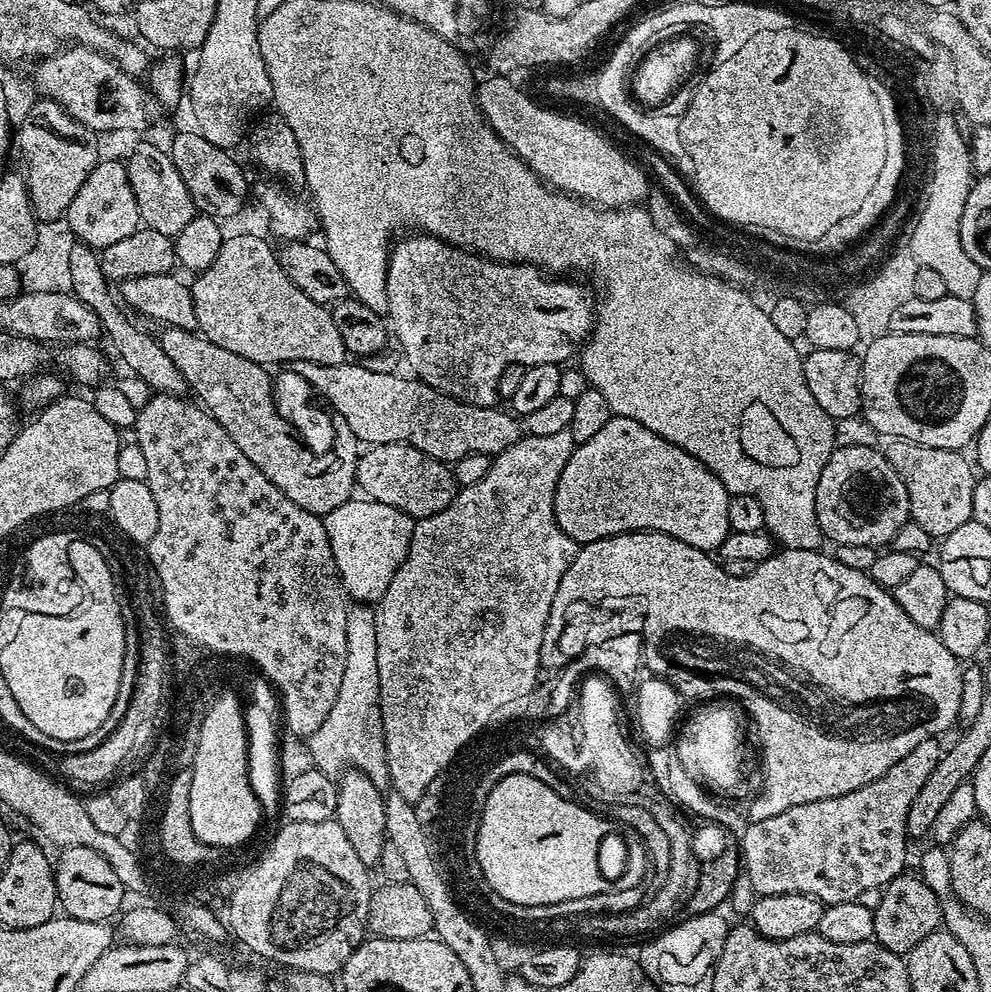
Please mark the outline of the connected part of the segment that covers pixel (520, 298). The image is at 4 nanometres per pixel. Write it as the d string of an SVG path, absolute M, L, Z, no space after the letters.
M408 234L400 239L397 239L391 245L388 253L388 269L386 270L386 302L388 303L388 310L386 320L390 325L391 335L396 335L396 340L400 343L401 350L404 351L405 362L412 367L411 375L415 379L421 380L422 383L429 384L436 392L442 392L445 396L452 396L456 400L474 406L497 407L498 401L501 399L498 390L498 378L502 374L502 370L506 370L506 366L511 364L527 366L533 363L534 358L555 357L557 361L568 362L564 360L570 359L572 355L573 359L581 345L587 341L594 323L594 296L591 296L582 285L575 284L572 281L575 279L553 278L537 268L535 264L514 264L502 260L489 260L488 257L475 252L466 252L463 248L455 248L452 244L439 240L436 236Z

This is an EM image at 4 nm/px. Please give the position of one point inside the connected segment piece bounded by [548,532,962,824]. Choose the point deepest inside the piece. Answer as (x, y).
(864, 684)

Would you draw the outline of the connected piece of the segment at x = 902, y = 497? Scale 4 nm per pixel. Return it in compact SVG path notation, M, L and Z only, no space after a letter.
M837 446L833 448L830 458L822 466L822 474L818 478L816 517L821 533L827 539L829 536L833 545L870 546L880 550L891 545L899 528L910 520L908 495L904 489L902 478L892 469L890 462L879 447Z

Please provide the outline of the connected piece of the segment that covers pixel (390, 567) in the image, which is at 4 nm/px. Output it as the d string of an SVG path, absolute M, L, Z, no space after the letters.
M353 498L329 512L323 517L323 522L341 589L349 597L352 595L351 599L356 602L380 600L382 594L386 594L386 586L390 586L390 578L398 574L406 558L416 520L402 510L377 500Z

